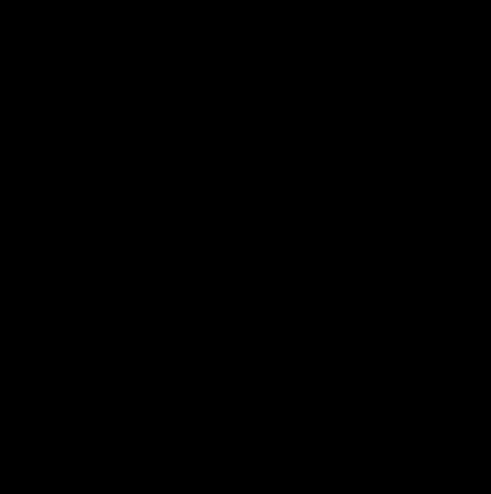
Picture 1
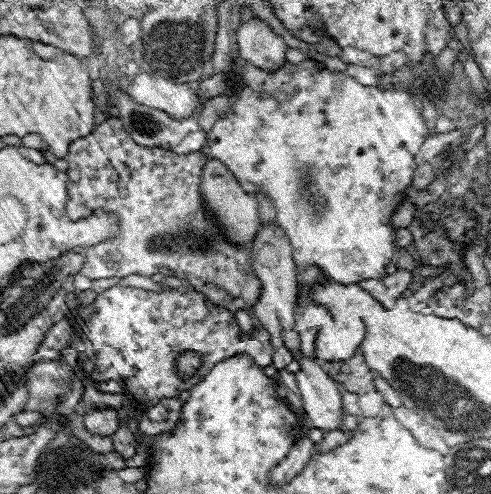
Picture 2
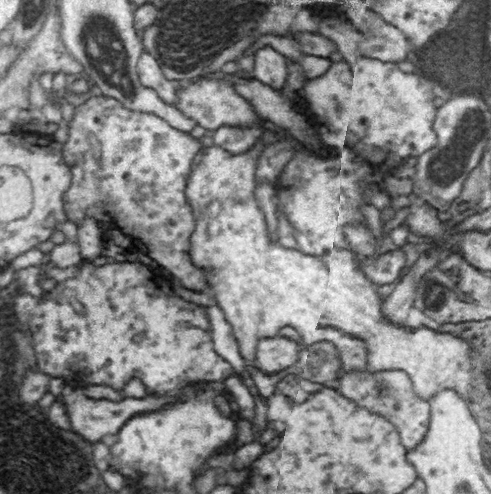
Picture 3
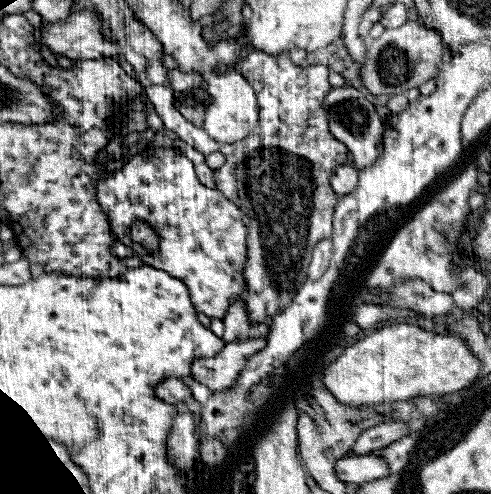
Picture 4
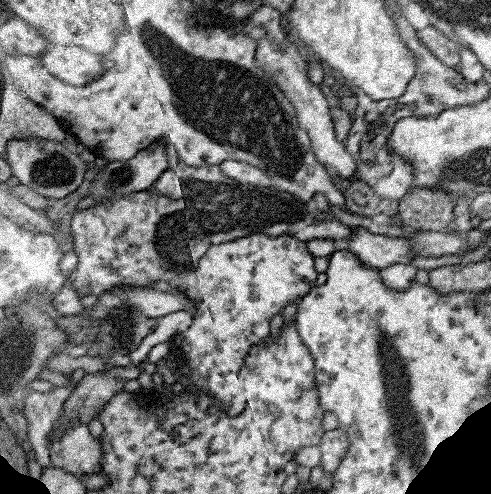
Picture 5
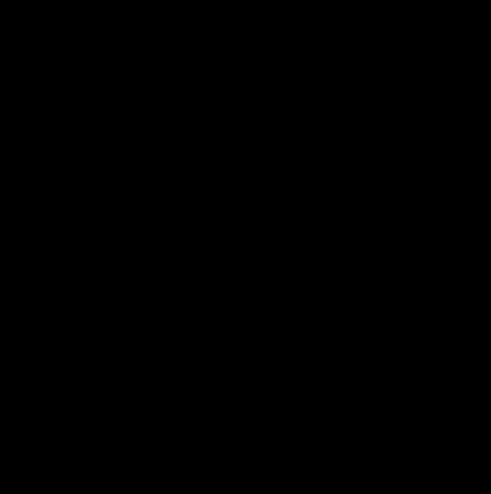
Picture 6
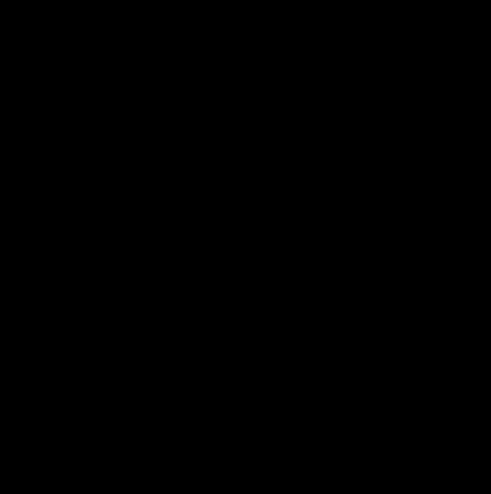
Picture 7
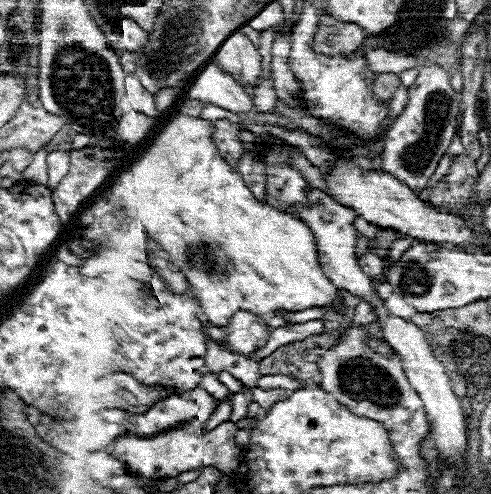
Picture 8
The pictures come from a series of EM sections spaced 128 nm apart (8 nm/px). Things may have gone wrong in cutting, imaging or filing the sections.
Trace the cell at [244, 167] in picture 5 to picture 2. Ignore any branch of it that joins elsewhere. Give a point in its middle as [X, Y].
[266, 207]

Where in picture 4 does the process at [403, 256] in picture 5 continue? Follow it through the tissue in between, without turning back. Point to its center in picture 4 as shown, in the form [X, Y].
[217, 374]

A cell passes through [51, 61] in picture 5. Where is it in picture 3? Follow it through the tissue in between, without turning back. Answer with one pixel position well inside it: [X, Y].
[271, 67]

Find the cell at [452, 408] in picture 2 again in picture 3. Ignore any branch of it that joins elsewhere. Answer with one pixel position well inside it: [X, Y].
[262, 288]

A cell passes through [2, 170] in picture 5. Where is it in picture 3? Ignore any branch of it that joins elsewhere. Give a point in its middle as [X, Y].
[146, 15]

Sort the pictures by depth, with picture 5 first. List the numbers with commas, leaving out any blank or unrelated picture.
5, 4, 2, 3, 8

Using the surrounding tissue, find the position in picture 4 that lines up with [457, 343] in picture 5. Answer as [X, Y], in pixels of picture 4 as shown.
[111, 436]

